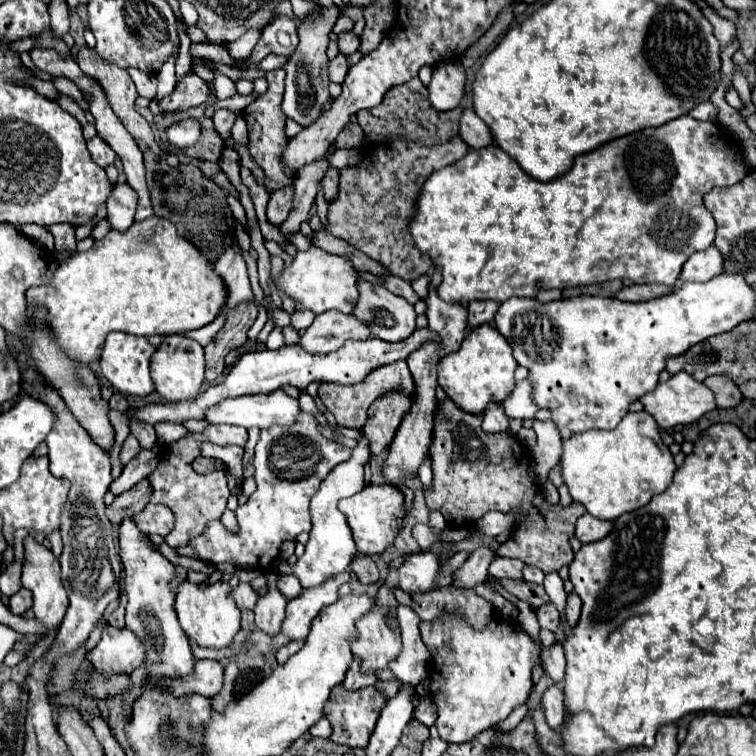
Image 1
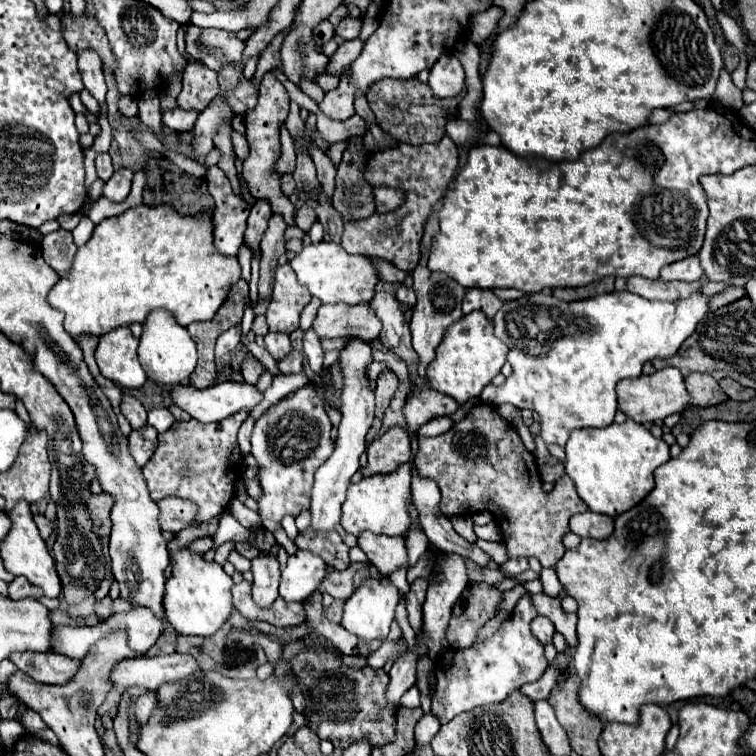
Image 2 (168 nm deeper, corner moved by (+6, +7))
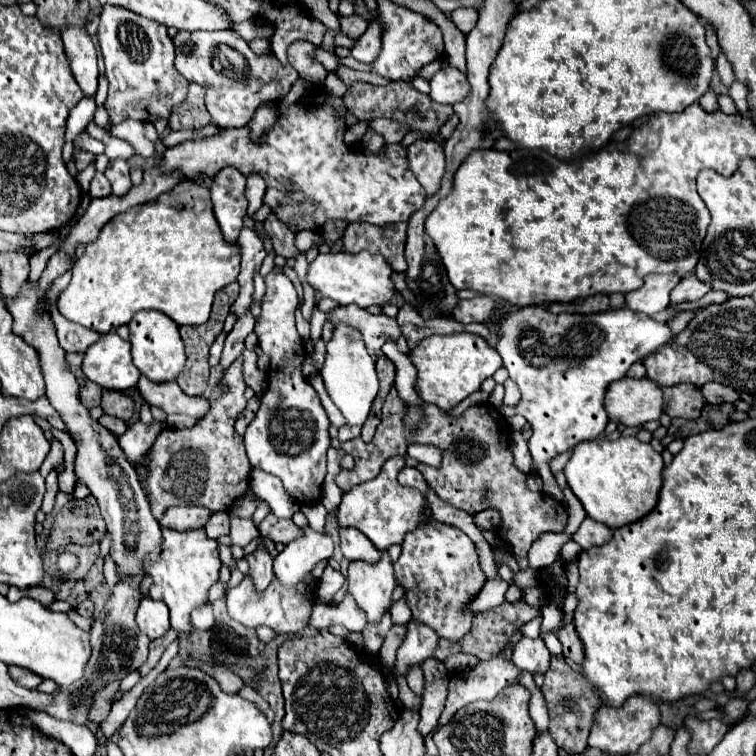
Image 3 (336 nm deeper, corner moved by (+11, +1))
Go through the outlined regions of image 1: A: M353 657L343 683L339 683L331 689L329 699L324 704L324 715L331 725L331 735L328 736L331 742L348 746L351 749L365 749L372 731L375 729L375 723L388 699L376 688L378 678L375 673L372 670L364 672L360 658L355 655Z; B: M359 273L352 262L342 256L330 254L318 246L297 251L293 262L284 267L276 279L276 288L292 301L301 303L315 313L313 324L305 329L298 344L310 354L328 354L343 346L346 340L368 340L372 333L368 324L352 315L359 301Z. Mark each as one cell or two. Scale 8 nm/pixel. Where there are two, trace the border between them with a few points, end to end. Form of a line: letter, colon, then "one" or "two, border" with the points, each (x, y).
A: two, border (343, 683), (347, 689), (351, 690), (370, 684), (374, 685)
B: two, border (351, 314), (344, 313), (338, 309), (326, 309), (316, 315)

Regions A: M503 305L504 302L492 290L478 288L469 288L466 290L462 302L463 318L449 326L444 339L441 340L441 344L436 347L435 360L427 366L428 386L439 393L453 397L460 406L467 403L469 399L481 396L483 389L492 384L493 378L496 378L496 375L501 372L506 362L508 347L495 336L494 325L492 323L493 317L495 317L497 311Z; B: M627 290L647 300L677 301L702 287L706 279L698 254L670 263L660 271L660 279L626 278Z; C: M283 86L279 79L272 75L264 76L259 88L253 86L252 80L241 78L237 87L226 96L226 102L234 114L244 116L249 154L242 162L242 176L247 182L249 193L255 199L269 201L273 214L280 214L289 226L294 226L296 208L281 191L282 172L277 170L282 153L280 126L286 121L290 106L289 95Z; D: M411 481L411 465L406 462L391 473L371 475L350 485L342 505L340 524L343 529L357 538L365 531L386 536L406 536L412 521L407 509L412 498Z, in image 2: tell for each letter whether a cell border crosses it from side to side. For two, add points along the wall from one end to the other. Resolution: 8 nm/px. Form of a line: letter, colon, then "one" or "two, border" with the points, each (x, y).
A: two, border (464, 315), (477, 309), (491, 320)
B: two, border (660, 279), (681, 280), (702, 281)
C: two, border (258, 88), (256, 104), (243, 115)
D: one

